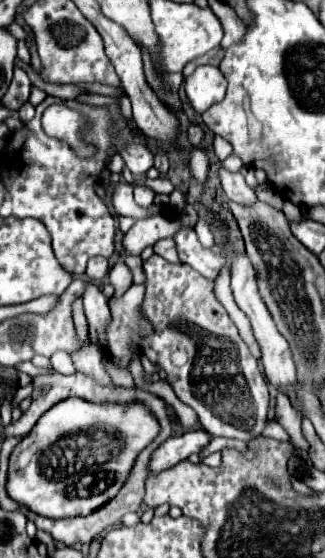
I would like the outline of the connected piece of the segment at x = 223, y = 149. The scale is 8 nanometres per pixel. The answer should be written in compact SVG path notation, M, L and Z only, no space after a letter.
M215 136L215 142L213 142L213 146L215 146L215 154L219 156L219 160L225 160L227 156L231 156L231 154L233 154L233 150L231 150L231 144L229 144L227 140L223 140L221 136Z

